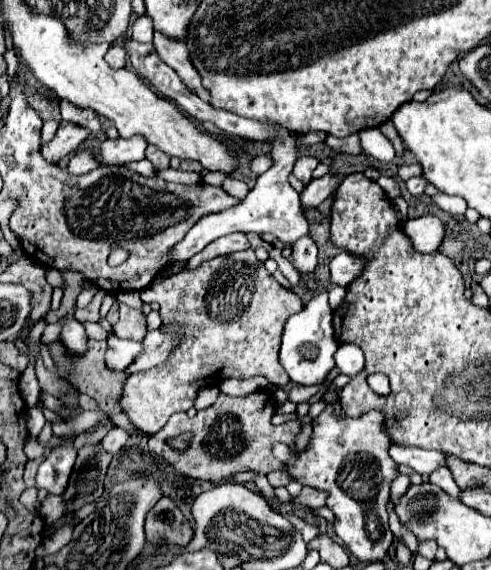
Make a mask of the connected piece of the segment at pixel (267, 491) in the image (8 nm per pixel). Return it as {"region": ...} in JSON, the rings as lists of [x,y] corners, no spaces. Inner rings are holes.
{"region":[[[258,474],[258,478],[256,478],[254,482],[256,482],[256,486],[260,488],[260,492],[266,500],[274,499],[274,488],[270,485],[270,482],[266,480],[264,474]]]}

